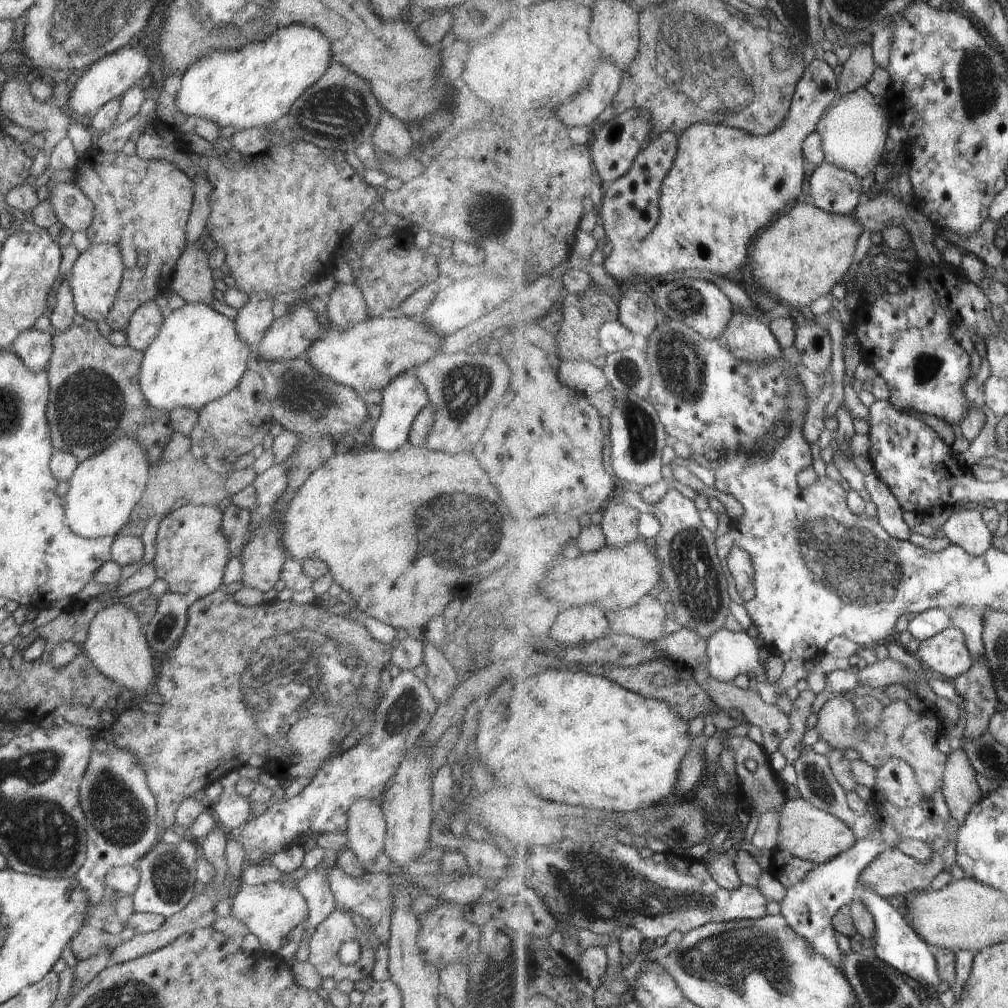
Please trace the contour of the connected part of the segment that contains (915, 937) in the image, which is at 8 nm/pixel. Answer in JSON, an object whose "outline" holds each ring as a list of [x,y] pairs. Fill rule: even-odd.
{"outline":[[[870,888],[858,889],[859,898],[870,908],[876,920],[877,945],[874,947],[877,956],[887,964],[896,968],[901,973],[909,975],[924,985],[929,985],[933,989],[942,984],[942,976],[938,972],[938,960],[936,954],[932,952],[929,943],[916,931],[916,928],[906,920],[900,910],[890,904],[885,897]]]}

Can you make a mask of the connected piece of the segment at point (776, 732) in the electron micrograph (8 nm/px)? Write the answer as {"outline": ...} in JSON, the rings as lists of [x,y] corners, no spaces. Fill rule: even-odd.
{"outline":[[[698,668],[698,670],[694,672],[697,682],[710,694],[710,697],[720,708],[727,713],[735,709],[742,710],[743,715],[747,718],[749,723],[763,728],[763,746],[766,748],[768,755],[780,749],[782,740],[784,740],[784,738],[788,736],[788,732],[792,730],[792,718],[790,718],[790,714],[784,714],[784,712],[774,704],[766,704],[758,692],[750,692],[748,689],[742,690],[742,688],[738,688],[734,682],[722,682],[722,680],[714,678],[708,668],[702,670]]]}

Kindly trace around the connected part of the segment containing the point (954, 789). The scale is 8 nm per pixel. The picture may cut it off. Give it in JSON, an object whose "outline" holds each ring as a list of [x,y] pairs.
{"outline":[[[965,749],[951,754],[945,776],[944,801],[960,828],[966,824],[974,806],[985,798],[978,782],[978,773]]]}

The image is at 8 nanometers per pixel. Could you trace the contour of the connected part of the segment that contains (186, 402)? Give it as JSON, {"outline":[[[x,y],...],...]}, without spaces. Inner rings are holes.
{"outline":[[[200,302],[186,304],[184,308],[169,312],[164,316],[158,337],[143,353],[138,386],[140,386],[142,396],[150,404],[150,408],[156,408],[167,415],[174,412],[176,408],[188,408],[192,412],[198,412],[206,404],[225,396],[238,387],[242,376],[249,369],[251,355],[250,346],[238,336],[232,318],[227,318],[224,314],[213,310],[213,307]]]}

